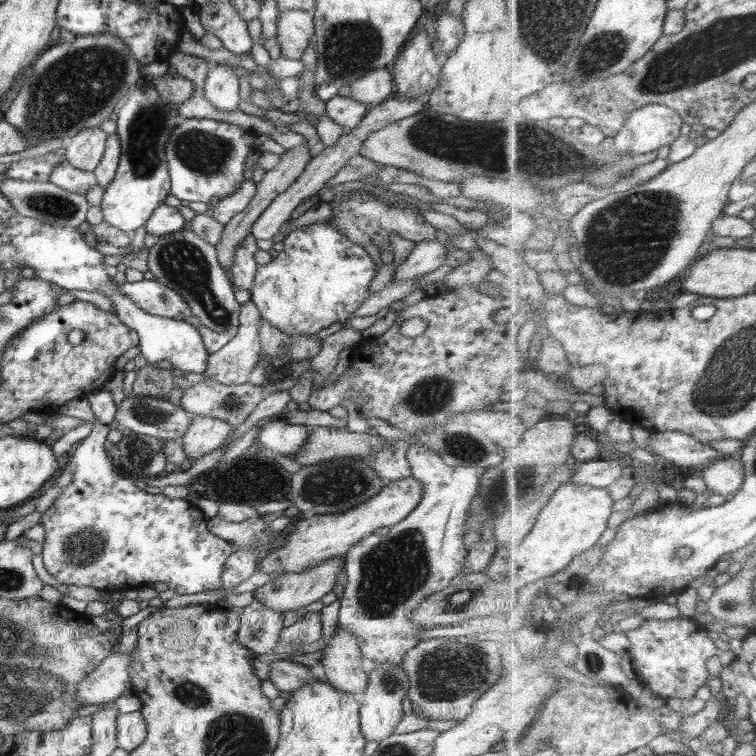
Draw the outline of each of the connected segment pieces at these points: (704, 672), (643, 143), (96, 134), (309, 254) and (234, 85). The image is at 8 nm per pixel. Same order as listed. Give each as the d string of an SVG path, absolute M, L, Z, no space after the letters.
M684 617L672 620L647 619L637 629L626 631L626 634L632 641L629 652L638 665L642 683L666 699L681 698L688 701L696 698L698 690L710 680L710 658L722 652L710 638L706 626Z
M648 105L632 113L626 127L616 135L622 154L648 154L671 145L682 136L687 122L678 110L666 105Z
M98 125L78 131L65 145L65 160L84 172L93 173L104 156L107 135Z
M326 222L302 226L286 235L278 246L278 254L264 266L257 266L253 279L251 302L255 304L260 317L271 326L284 332L292 339L306 334L314 335L334 323L353 318L353 313L369 298L369 288L376 276L376 262L362 246L348 240L348 237Z
M228 63L213 66L204 81L204 96L222 111L234 111L240 102L238 80Z

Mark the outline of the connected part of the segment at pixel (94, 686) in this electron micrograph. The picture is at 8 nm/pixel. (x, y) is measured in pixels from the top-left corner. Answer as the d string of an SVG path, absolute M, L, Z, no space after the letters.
M116 650L107 656L76 685L76 700L84 705L106 704L115 701L126 690L132 690L130 661L132 652L120 653Z

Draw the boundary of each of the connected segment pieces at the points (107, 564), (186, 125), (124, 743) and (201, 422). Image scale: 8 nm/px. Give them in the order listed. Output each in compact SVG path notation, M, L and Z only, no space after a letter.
M96 419L92 432L78 443L74 454L66 457L72 470L72 482L41 516L45 528L43 563L52 576L65 586L92 586L99 591L126 591L156 582L164 582L176 594L196 594L206 590L222 589L222 570L235 547L218 538L208 529L207 518L197 504L186 499L168 498L164 494L151 494L136 487L132 478L116 472L116 463L106 440L111 426Z
M212 118L184 119L168 137L164 154L168 158L171 193L181 201L211 205L235 193L244 181L245 160L256 147L254 134L238 124Z
M141 712L119 713L116 718L117 744L128 753L132 753L145 742L147 726Z
M192 416L190 427L181 437L186 451L187 466L231 440L234 430L228 421L204 416Z

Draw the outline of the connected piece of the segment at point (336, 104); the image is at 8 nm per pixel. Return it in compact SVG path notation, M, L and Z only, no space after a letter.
M339 95L325 101L325 104L326 114L345 129L345 134L354 132L355 126L360 124L369 108L368 105L358 102L358 100Z

